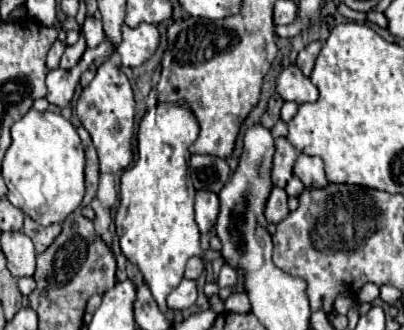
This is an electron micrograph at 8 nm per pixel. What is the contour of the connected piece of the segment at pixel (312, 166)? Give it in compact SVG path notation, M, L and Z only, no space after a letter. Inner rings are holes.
M300 152L296 158L296 164L294 164L294 174L308 188L324 188L328 184L326 176L324 176L322 160L318 156L308 156L308 154Z

